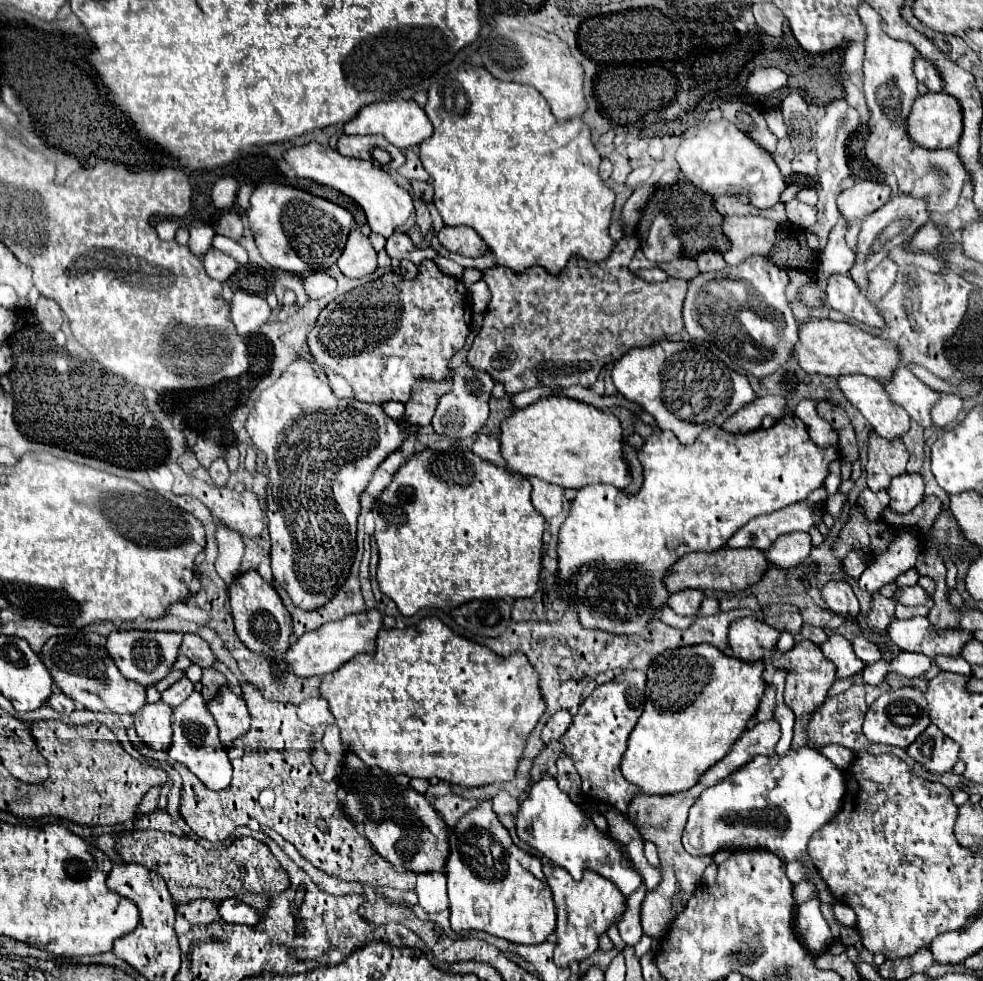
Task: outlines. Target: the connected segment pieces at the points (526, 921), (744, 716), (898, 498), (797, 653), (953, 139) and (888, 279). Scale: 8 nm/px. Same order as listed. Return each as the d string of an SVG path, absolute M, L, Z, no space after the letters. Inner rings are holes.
M491 800L479 802L479 806L467 812L451 830L445 876L451 902L451 928L455 932L501 928L483 932L531 946L545 942L555 930L555 904L541 870L541 860L535 854L521 850L511 840L507 828L495 814Z
M685 646L681 650L665 652L647 668L647 702L621 760L623 778L649 796L667 796L689 790L705 770L731 750L741 732L745 732L765 686L761 662L745 664L733 656L721 654L721 650L713 650L713 646Z
M903 474L893 478L889 486L889 508L897 514L907 514L911 512L921 500L923 500L923 478L919 474Z
M805 640L797 646L793 646L793 650L789 650L785 656L779 652L779 650L773 650L773 660L775 660L775 666L785 666L787 670L787 682L785 682L785 702L787 706L795 712L795 736L793 736L793 742L791 742L791 750L799 750L807 744L807 724L811 722L811 714L825 702L825 696L827 696L827 690L833 686L835 682L835 666L831 660L827 660L823 654L821 654L821 648L815 646L813 642Z
M927 92L913 102L909 136L925 148L953 148L963 134L963 110L947 92Z
M885 258L871 274L869 274L869 290L861 290L871 302L877 302L895 282L897 264L891 258Z

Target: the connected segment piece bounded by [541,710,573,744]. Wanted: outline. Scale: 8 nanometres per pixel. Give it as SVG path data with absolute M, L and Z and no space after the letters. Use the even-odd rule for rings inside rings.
M559 710L557 714L553 714L549 718L549 722L545 724L545 730L543 730L543 736L541 736L543 742L547 744L551 740L559 740L567 732L571 720L573 720L573 716L567 710Z

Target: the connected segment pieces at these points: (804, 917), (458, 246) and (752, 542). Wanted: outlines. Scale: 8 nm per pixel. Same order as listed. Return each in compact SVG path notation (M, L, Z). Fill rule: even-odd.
M817 898L807 900L797 906L797 922L795 924L797 924L797 932L807 950L811 950L813 954L827 952L829 944L833 942L833 934L819 910Z
M443 226L437 232L437 238L443 244L443 248L447 248L449 252L457 252L461 256L475 258L477 254L483 256L487 252L487 246L485 242L481 242L481 236L467 226L455 226L455 228Z
M817 488L813 490L805 500L795 502L783 510L777 510L773 514L765 514L765 516L757 516L753 518L749 524L745 524L741 530L737 530L729 540L727 540L727 548L755 548L765 552L771 546L771 543L777 536L787 534L787 532L809 532L813 526L819 526L823 522L823 508L819 508L825 502L825 488Z

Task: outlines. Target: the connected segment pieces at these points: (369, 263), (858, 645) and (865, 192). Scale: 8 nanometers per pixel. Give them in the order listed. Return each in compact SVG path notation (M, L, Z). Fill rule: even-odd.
M351 230L347 246L337 260L337 266L347 278L363 278L363 276L375 272L377 252L371 246L369 238L365 234L361 234L359 230Z
M863 636L853 638L853 650L855 650L857 658L863 660L865 664L875 664L881 660L881 650Z
M857 180L851 188L841 190L837 196L837 208L847 220L859 220L879 210L889 200L889 186L869 180Z

